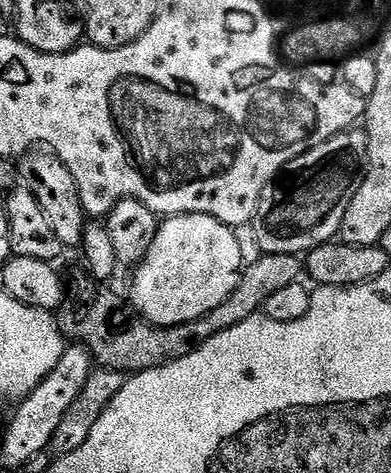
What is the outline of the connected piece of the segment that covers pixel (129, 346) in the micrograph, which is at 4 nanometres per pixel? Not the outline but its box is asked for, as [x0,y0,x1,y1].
[57,254,300,374]

